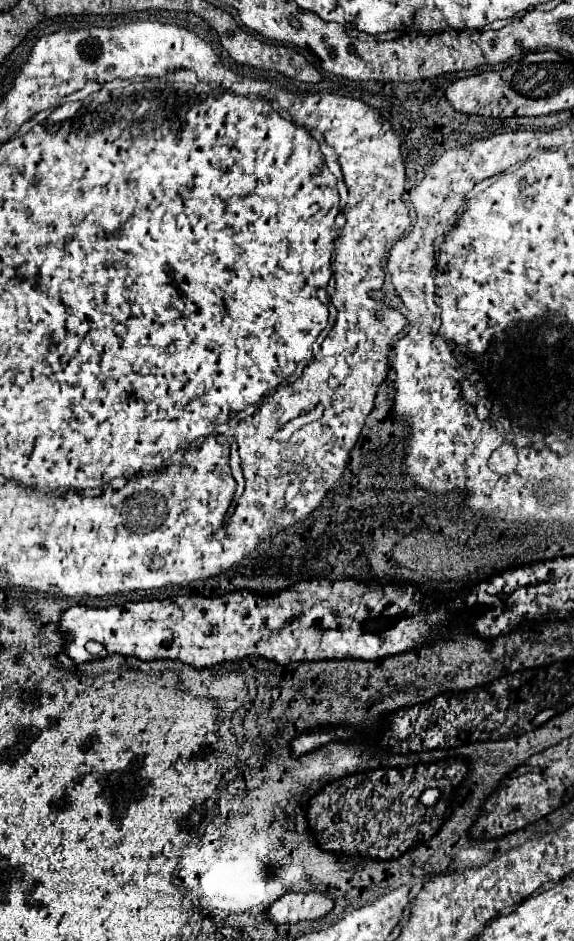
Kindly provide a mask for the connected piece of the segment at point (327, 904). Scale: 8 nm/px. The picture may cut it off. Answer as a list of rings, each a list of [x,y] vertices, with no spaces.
[[[287,891],[269,907],[267,913],[271,921],[283,925],[283,923],[297,923],[303,919],[319,919],[327,915],[331,909],[333,909],[331,893]]]

